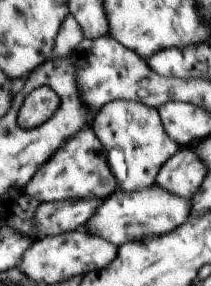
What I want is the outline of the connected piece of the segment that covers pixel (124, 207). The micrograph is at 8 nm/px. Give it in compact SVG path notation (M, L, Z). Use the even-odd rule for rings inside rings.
M153 184L139 193L123 193L116 190L107 197L100 200L95 213L85 221L87 234L106 239L113 245L120 246L135 239L145 239L150 235L165 235L173 231L175 227L185 223L189 215L189 204L184 199L167 195L161 191L161 187Z

